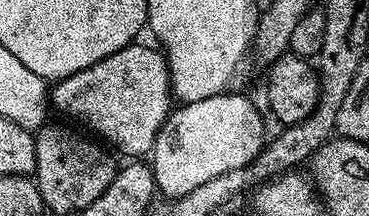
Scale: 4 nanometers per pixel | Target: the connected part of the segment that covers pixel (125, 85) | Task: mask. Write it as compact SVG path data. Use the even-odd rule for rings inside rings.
M138 45L120 48L120 52L104 56L100 64L84 68L84 72L57 79L48 94L48 102L53 109L55 106L60 113L79 118L99 134L99 139L107 138L115 151L132 154L128 156L151 153L157 134L172 109L170 67L166 64L165 53L153 45Z

